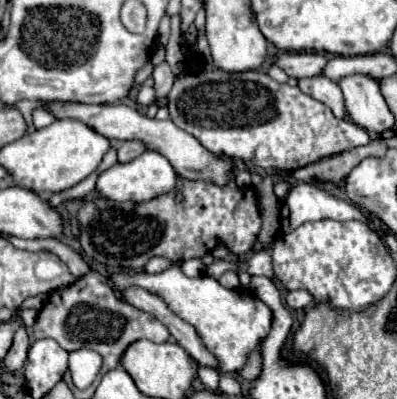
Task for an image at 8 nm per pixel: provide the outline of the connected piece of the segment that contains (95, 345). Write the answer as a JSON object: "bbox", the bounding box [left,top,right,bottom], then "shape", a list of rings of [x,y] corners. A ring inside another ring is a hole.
{"bbox":[31,269,169,377],"shape":[[[91,269],[65,289],[51,291],[31,327],[35,339],[51,337],[65,351],[77,351],[77,349],[97,351],[103,357],[103,367],[99,377],[121,365],[119,363],[121,355],[127,351],[131,343],[139,339],[165,343],[169,339],[169,331],[165,329],[165,325],[161,325],[153,315],[113,297],[113,291],[105,281],[107,279],[101,273]]]}

